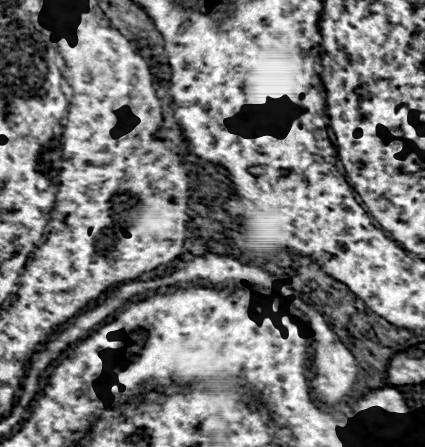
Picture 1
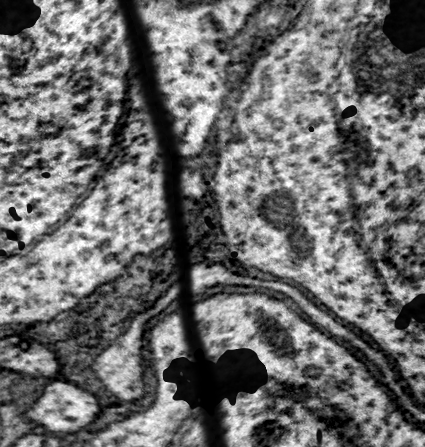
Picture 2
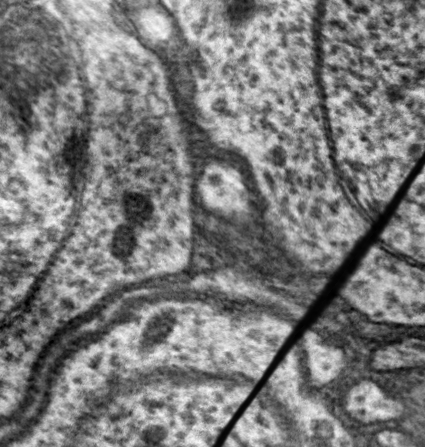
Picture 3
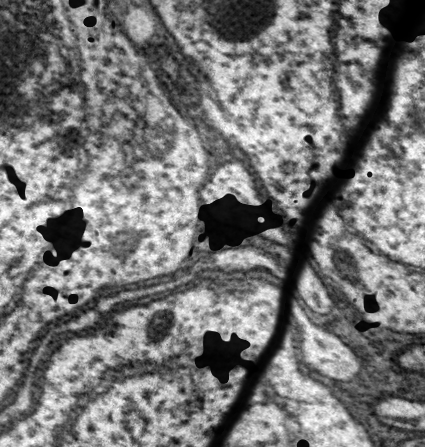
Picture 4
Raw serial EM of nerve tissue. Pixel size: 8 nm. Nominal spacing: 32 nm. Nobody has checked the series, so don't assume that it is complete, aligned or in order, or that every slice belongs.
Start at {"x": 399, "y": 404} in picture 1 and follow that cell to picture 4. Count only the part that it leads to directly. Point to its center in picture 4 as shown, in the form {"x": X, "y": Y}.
{"x": 399, "y": 413}

